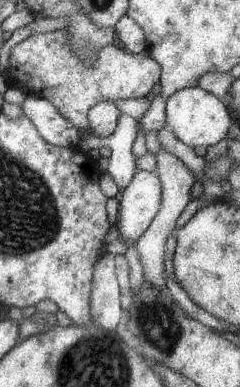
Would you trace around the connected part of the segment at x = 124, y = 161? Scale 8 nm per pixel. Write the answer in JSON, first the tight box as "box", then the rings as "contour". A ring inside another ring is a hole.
{"box":[79,113,139,190],"contour":[[[120,113],[115,130],[110,135],[96,137],[90,134],[90,136],[82,138],[79,142],[79,148],[84,152],[95,150],[102,146],[110,149],[105,173],[122,190],[138,170],[135,155],[131,150],[138,128],[139,123],[134,118]]]}

